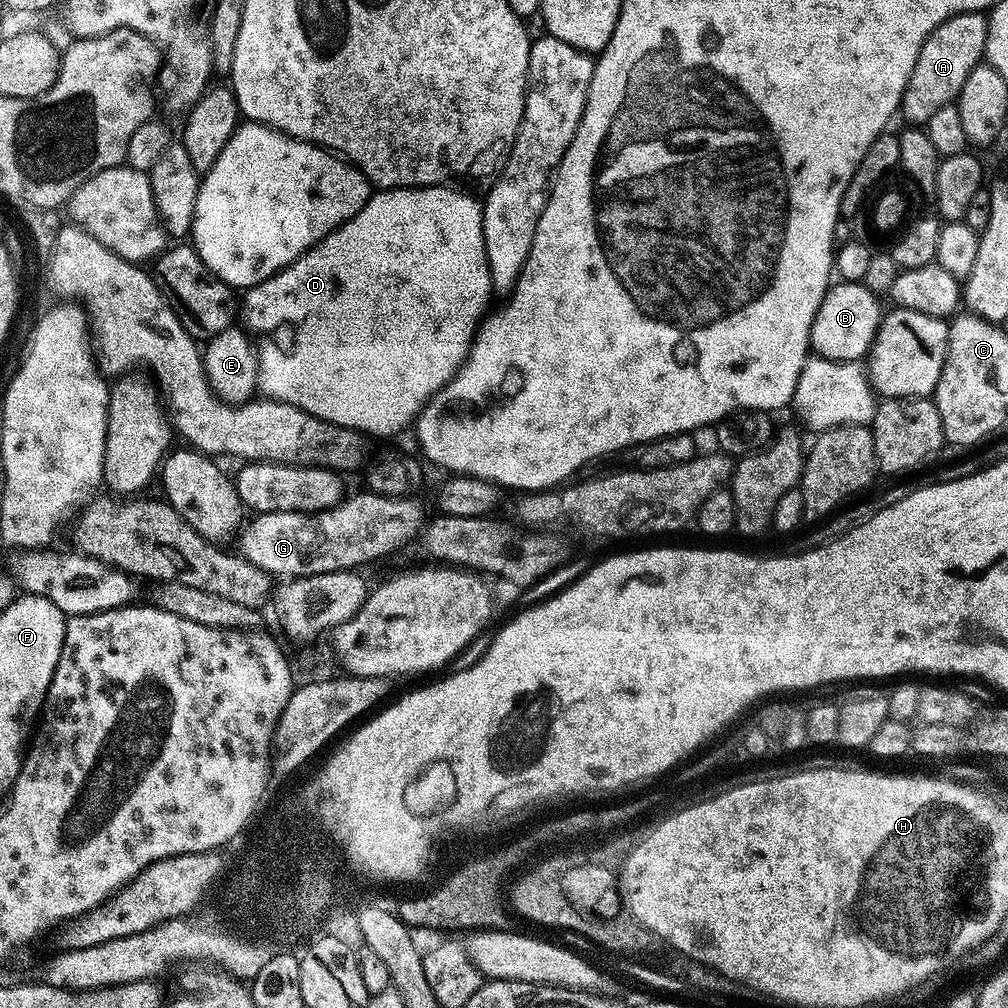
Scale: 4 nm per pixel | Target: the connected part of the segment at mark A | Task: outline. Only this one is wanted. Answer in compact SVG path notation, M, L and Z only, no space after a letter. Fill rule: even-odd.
M963 12L951 16L928 35L922 50L918 50L918 62L914 62L914 70L910 70L906 90L900 99L899 115L904 115L909 125L927 125L936 111L959 97L962 86L966 86L966 78L970 78L984 56L987 29L988 21L981 13Z

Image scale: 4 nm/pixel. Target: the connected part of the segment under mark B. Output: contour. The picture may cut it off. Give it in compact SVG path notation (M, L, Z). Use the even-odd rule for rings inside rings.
M836 282L829 287L812 323L810 348L817 357L853 362L867 357L872 340L876 337L876 327L882 319L882 307L876 301L875 294L864 286L860 282Z

